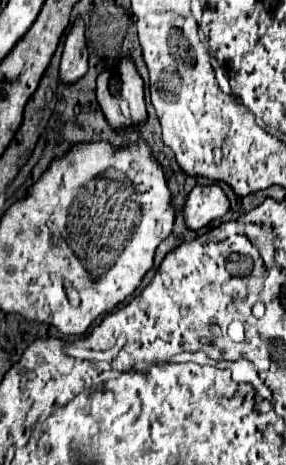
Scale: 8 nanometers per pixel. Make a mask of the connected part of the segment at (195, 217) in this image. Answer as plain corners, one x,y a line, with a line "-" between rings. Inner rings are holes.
197,185
185,203
185,223
189,229
201,229
213,219
223,217
231,209
225,191
215,185

